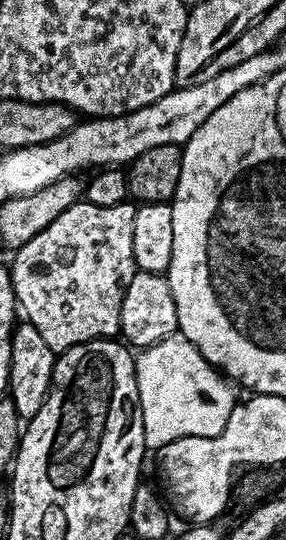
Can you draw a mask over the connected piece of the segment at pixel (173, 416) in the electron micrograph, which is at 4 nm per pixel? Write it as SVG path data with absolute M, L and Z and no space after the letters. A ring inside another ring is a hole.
M170 335L162 342L143 349L135 357L135 361L138 398L144 423L144 442L149 449L162 448L175 439L186 438L188 433L196 433L199 438L210 438L225 429L227 419L238 403L237 389L223 372L219 372L213 364L206 362L206 358L202 358L200 351L185 336Z

